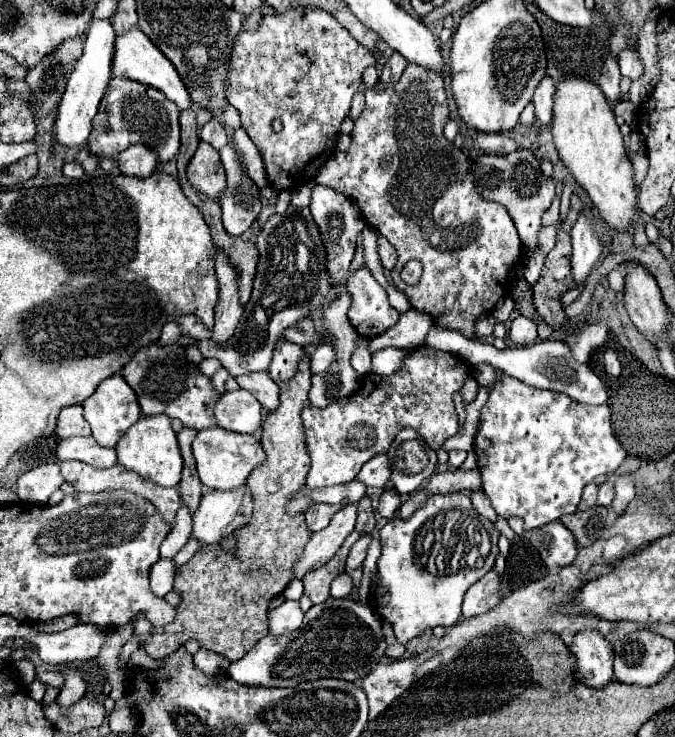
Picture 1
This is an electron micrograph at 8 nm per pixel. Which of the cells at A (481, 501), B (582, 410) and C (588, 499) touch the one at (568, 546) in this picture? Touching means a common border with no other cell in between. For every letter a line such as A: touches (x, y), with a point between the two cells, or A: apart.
A: apart
B: touches (543, 525)
C: apart

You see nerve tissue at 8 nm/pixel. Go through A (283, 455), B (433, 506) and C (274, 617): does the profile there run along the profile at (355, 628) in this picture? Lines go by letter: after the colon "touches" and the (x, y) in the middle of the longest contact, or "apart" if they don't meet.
A: touches (250, 650)
B: touches (376, 613)
C: touches (289, 633)

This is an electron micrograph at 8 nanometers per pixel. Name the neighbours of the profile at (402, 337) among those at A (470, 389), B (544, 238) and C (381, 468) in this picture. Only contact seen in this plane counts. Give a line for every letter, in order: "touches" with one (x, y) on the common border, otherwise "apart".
A: apart
B: apart
C: apart

